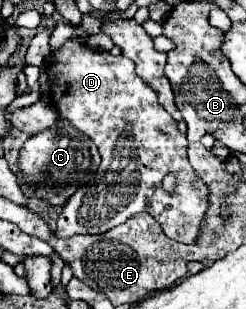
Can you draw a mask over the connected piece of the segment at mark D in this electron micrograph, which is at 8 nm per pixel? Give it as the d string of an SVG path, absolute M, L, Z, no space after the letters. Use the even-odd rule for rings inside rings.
M66 41L64 47L52 55L50 63L50 73L54 75L52 103L56 111L62 117L70 119L70 123L82 133L86 133L96 143L102 155L96 179L92 183L86 183L84 187L78 187L76 193L62 207L56 235L100 235L116 225L122 225L132 215L146 211L162 225L164 233L170 239L188 245L196 243L210 205L210 187L202 179L198 179L196 171L186 159L186 135L178 131L174 117L158 103L158 95L154 95L154 91L136 75L134 63L124 55L114 57L108 51L94 51L88 45L74 41ZM166 175L176 177L176 193L164 193L162 181Z

